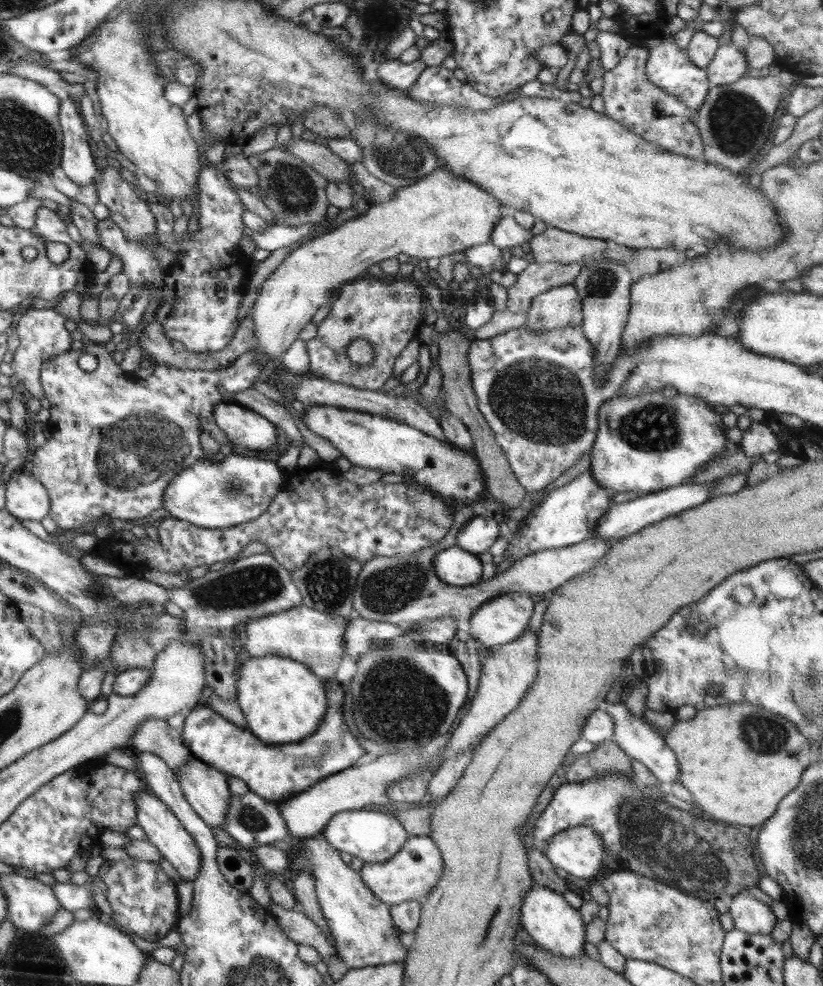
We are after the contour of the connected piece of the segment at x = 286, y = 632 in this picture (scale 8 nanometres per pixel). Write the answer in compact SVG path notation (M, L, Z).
M300 604L290 610L269 614L239 624L237 635L243 651L250 657L278 655L297 660L322 680L335 678L345 657L345 630L351 618L318 612Z

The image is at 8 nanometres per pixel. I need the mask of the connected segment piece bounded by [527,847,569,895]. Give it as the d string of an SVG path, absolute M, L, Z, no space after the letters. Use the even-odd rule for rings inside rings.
M534 847L527 851L527 861L534 885L548 887L561 895L569 890L567 879L563 879L554 871L542 849Z

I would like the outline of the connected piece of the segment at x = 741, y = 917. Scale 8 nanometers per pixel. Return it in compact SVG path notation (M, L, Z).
M746 891L728 899L728 914L733 918L734 928L750 934L770 935L778 920L771 907Z

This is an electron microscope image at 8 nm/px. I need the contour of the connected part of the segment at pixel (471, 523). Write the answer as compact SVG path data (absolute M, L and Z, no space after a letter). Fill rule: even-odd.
M472 516L461 526L455 544L466 552L480 554L494 544L500 534L498 530L499 524L492 517Z

